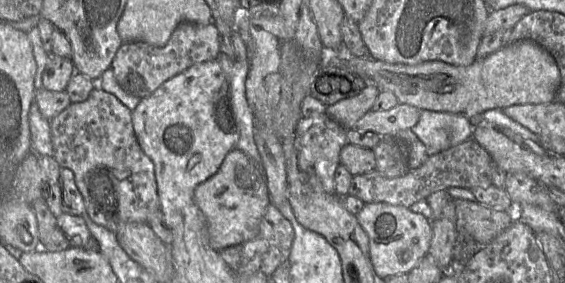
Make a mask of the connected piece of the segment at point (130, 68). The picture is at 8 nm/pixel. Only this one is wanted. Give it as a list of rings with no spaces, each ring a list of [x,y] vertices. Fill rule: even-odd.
[[[182,22],[164,46],[154,46],[142,41],[122,43],[110,68],[124,92],[144,99],[167,80],[195,64],[216,60],[219,54],[219,33],[214,23],[202,25]]]

